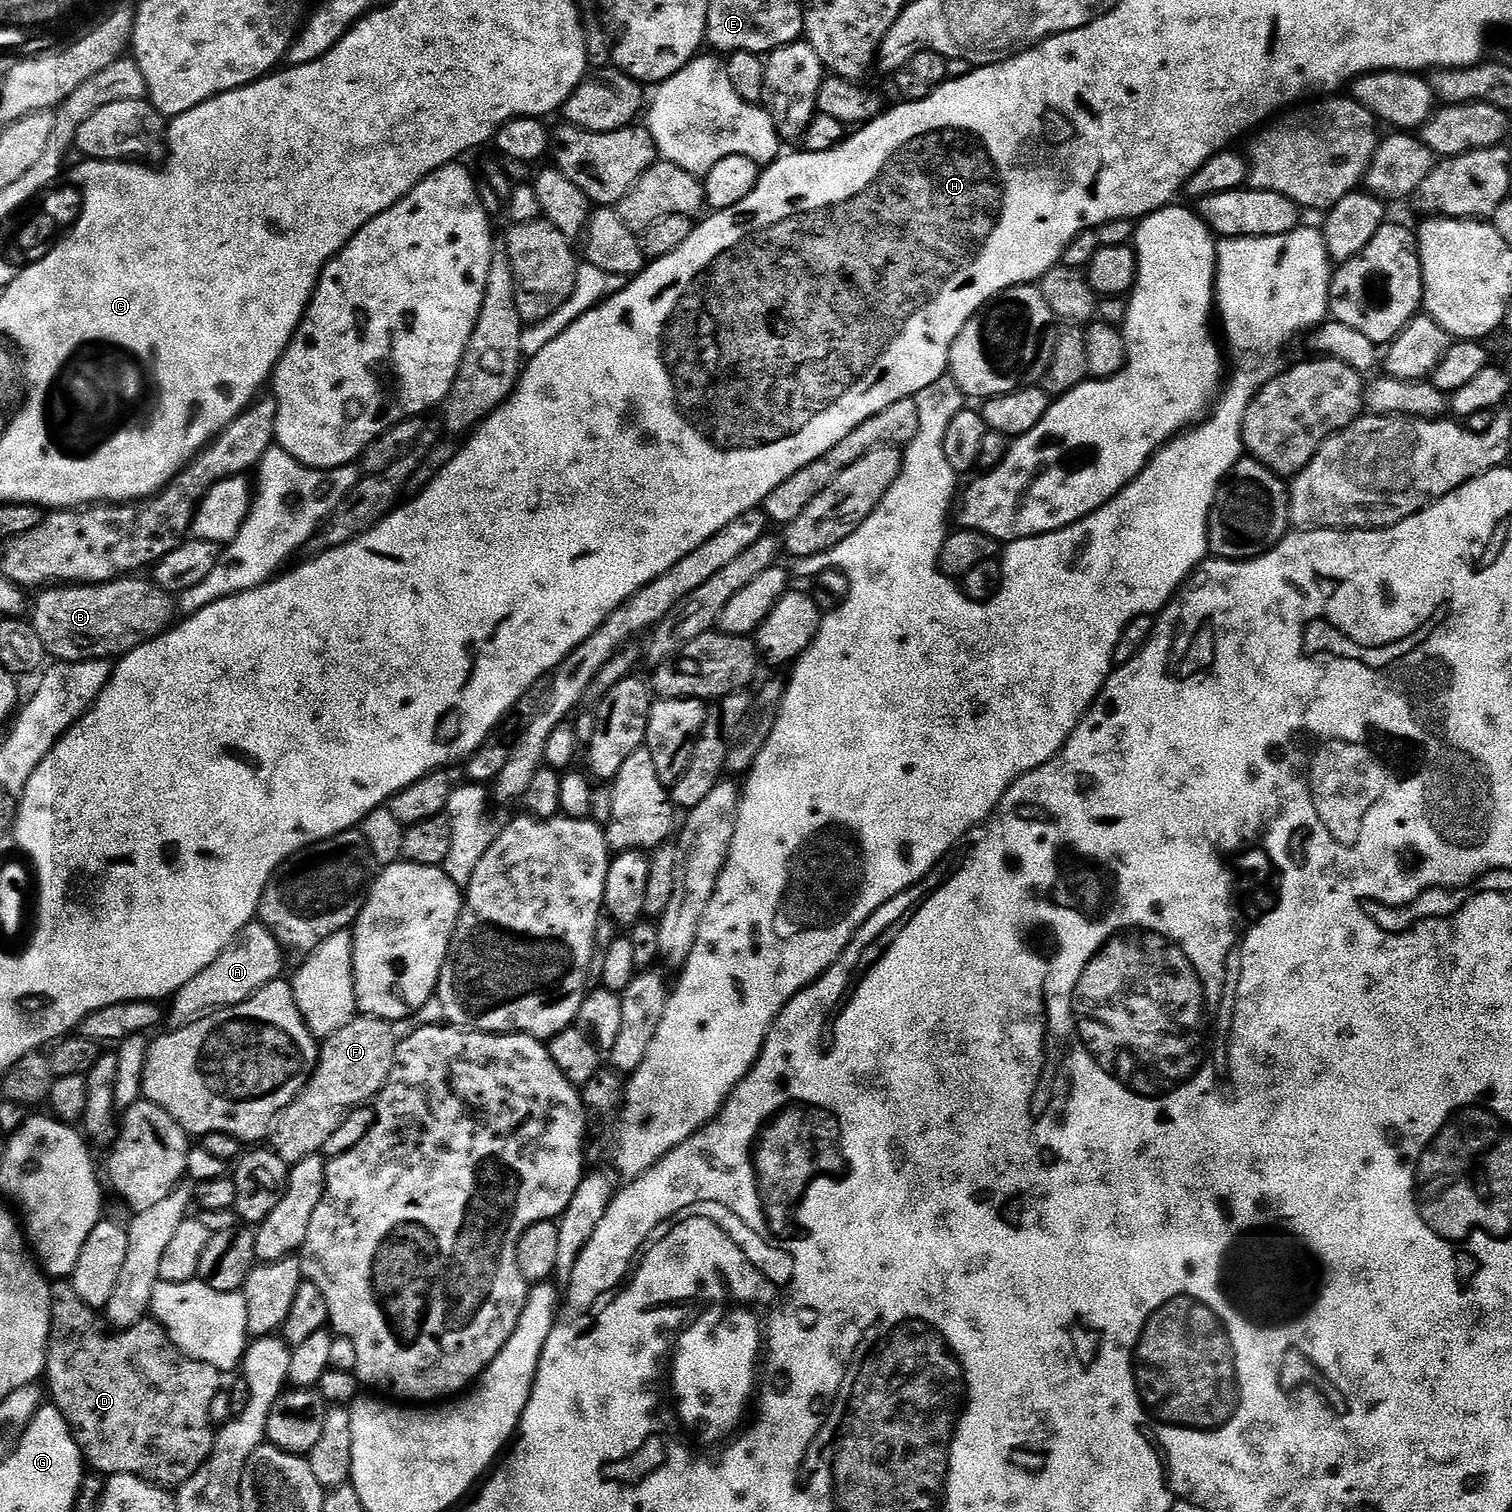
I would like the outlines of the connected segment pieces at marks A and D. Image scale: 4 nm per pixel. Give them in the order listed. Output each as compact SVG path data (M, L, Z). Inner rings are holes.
M259 922L247 924L228 948L222 950L222 954L218 954L218 958L214 958L206 970L202 970L202 974L194 974L194 978L190 978L190 982L186 982L186 986L182 986L171 997L172 1009L167 1009L167 1023L170 1022L172 1028L194 1026L194 1022L202 1022L202 1018L210 1018L216 1012L246 1002L271 980L281 979L284 960L284 949L266 925Z
M60 1278L52 1284L52 1339L48 1342L48 1366L46 1369L47 1391L50 1393L51 1403L62 1413L64 1420L72 1428L72 1436L78 1442L80 1452L83 1454L87 1467L103 1474L105 1477L121 1476L130 1474L137 1476L150 1484L158 1484L169 1490L185 1484L185 1482L198 1471L202 1465L208 1461L212 1454L212 1447L216 1445L216 1432L210 1414L210 1402L222 1391L222 1374L214 1366L206 1362L198 1362L190 1358L168 1337L168 1332L161 1326L155 1318L145 1318L134 1326L123 1330L113 1331L113 1336L108 1336L110 1328L102 1319L101 1313L95 1308L91 1308L73 1290L71 1283L67 1279Z

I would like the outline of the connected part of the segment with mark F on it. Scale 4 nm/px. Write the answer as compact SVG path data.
M353 1018L342 1030L327 1037L320 1049L320 1060L316 1063L314 1074L308 1080L308 1085L301 1090L298 1098L290 1102L278 1113L272 1124L270 1133L271 1151L278 1158L282 1158L289 1166L302 1162L302 1158L310 1158L323 1153L326 1142L330 1142L330 1134L346 1122L348 1115L356 1108L363 1108L379 1096L384 1083L390 1078L394 1066L394 1054L398 1043L398 1036L392 1033L393 1025L387 1020L375 1018Z

